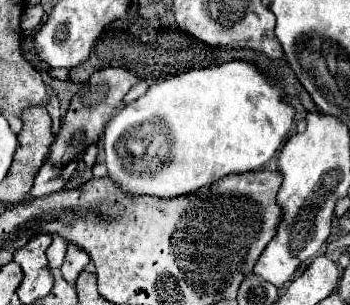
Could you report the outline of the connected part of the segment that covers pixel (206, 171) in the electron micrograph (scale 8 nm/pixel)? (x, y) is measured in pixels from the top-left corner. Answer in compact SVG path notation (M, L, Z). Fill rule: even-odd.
M227 61L207 69L191 69L169 79L155 81L153 85L149 85L145 95L141 95L131 105L125 105L107 123L103 133L105 163L109 169L109 177L119 183L119 187L131 197L143 193L153 197L179 197L211 185L225 175L261 169L287 141L293 127L293 117L295 107L285 99L281 83L271 79L269 75L263 75L253 63ZM141 123L161 123L161 127L169 131L169 139L173 139L173 159L169 159L169 163L165 163L165 167L157 171L157 175L129 175L129 171L121 167L121 159L117 159L117 139L121 139L121 135L125 135L129 127L141 127Z

